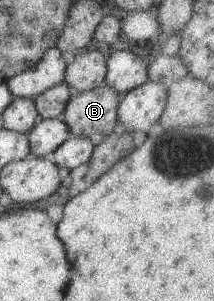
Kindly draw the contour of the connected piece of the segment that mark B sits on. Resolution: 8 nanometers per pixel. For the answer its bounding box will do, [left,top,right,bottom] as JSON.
[60,82,122,137]

